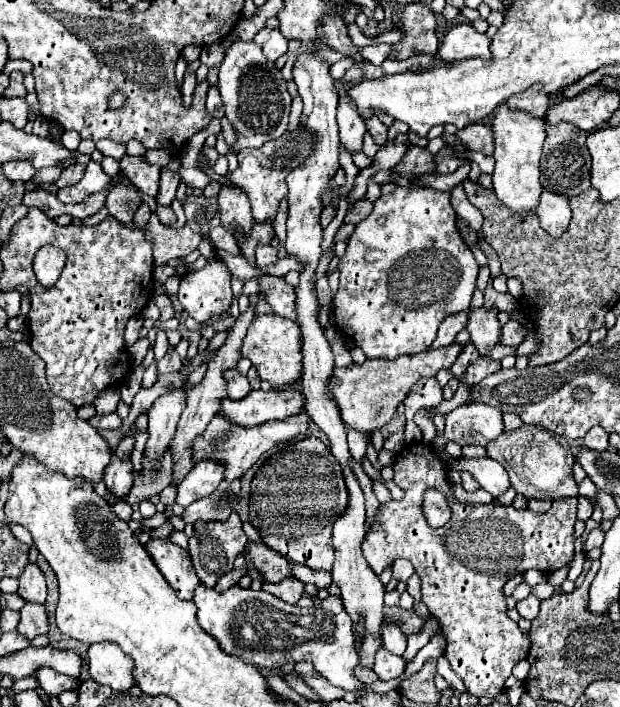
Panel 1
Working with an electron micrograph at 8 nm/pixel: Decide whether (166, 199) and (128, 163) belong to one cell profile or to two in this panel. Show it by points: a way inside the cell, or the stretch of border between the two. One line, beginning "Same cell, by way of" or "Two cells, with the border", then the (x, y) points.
Two cells, with the border (156, 197), (159, 194), (159, 181), (161, 176), (161, 169)

